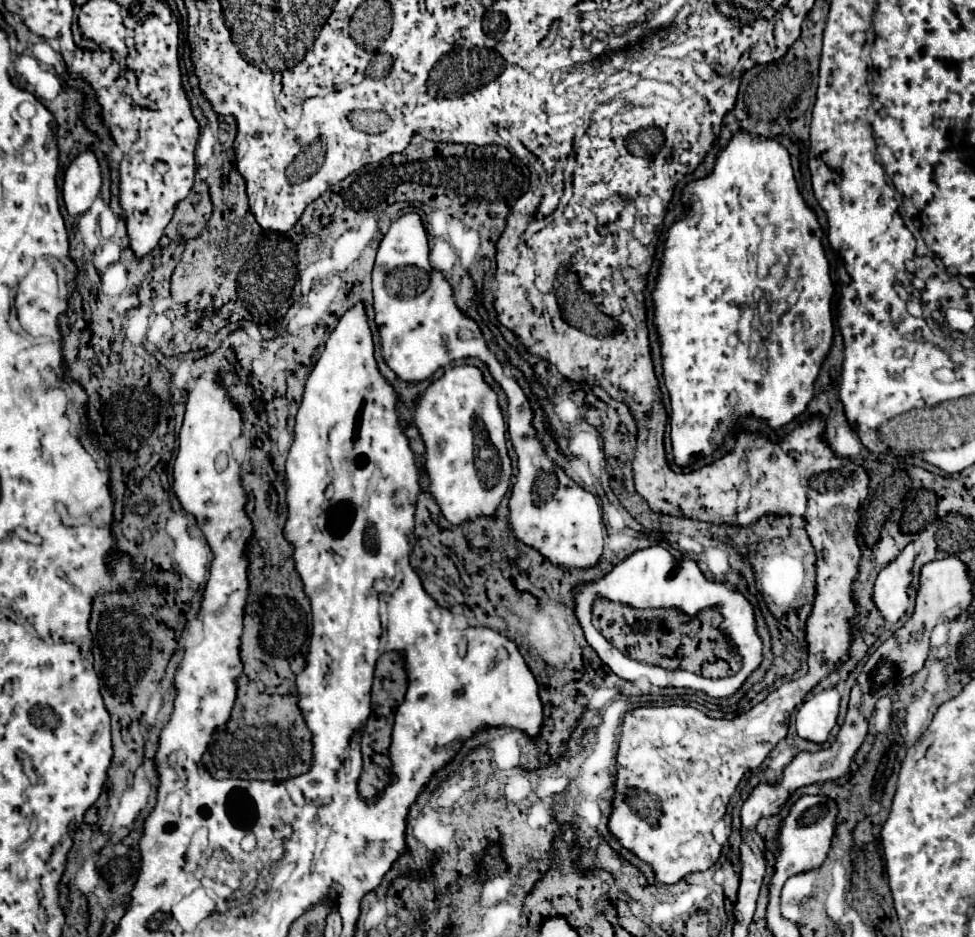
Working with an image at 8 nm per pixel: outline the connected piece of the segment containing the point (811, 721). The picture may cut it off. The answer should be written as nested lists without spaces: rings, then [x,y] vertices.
[[[827,689],[805,701],[797,713],[797,735],[805,741],[825,743],[837,723],[839,691]]]

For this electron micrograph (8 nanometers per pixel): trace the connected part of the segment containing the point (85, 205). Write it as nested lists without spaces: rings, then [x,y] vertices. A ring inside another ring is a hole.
[[[91,147],[79,153],[65,171],[63,199],[69,215],[77,217],[91,209],[101,189],[101,167]]]

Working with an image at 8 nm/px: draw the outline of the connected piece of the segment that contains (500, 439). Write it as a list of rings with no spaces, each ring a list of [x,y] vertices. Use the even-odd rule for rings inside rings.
[[[473,365],[451,367],[437,381],[431,381],[421,397],[415,399],[415,427],[425,445],[423,473],[429,479],[427,491],[433,493],[441,513],[453,525],[463,525],[479,517],[495,517],[501,499],[511,485],[511,459],[507,455],[507,425],[499,407],[497,393],[483,379],[483,371]],[[483,425],[483,429],[477,429]],[[479,433],[487,435],[487,443],[497,451],[501,471],[495,479],[483,481],[475,467],[475,447]]]

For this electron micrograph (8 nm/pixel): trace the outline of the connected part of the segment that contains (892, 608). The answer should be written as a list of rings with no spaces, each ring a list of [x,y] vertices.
[[[907,543],[901,555],[893,563],[889,563],[875,581],[875,605],[881,609],[883,617],[889,623],[897,623],[909,607],[909,587],[915,579],[915,555],[915,543]]]

